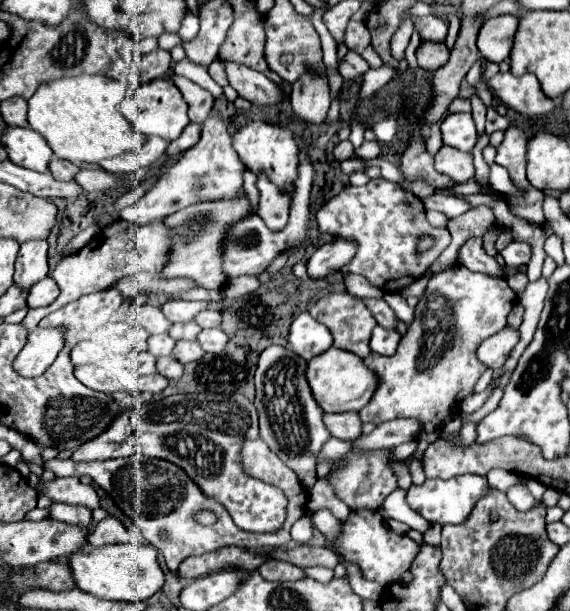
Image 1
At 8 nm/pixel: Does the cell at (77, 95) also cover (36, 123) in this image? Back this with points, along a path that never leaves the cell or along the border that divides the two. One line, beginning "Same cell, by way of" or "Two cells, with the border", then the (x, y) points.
Same cell, by way of (61, 113)

